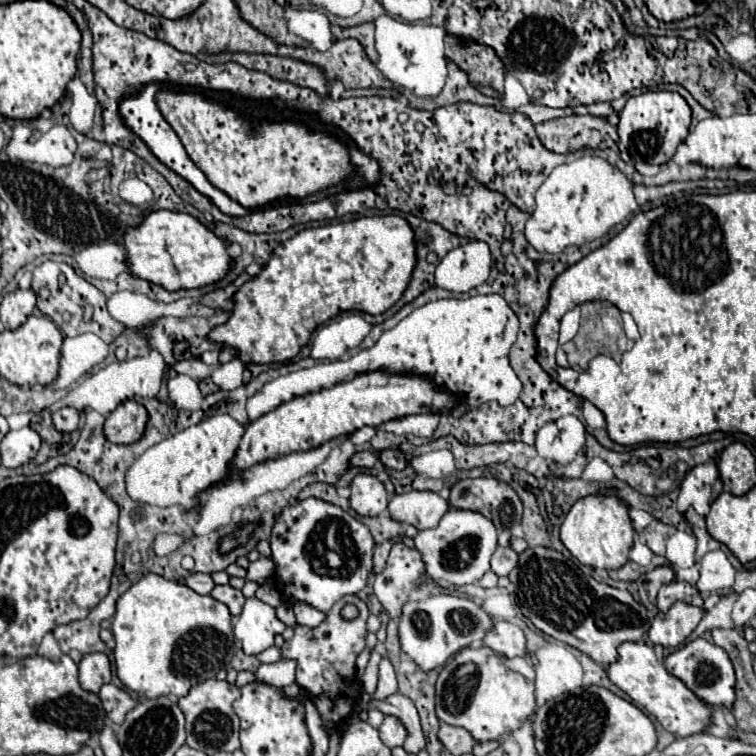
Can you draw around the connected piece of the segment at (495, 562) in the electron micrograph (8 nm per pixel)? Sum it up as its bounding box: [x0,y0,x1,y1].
[491,547,517,575]

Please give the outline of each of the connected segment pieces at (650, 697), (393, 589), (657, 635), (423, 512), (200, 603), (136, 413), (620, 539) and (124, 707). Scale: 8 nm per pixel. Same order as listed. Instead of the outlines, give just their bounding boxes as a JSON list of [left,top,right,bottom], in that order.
[[605,641,713,737],[373,541,425,619],[647,603,703,647],[387,491,447,531],[111,573,235,699],[103,401,147,445],[561,495,633,569],[99,683,137,725]]

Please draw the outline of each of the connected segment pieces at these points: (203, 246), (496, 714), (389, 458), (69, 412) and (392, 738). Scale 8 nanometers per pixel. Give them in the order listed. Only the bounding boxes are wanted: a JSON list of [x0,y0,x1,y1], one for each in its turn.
[[121,211,231,291],[437,647,535,741],[379,449,407,469],[53,407,79,433],[379,715,405,747]]

